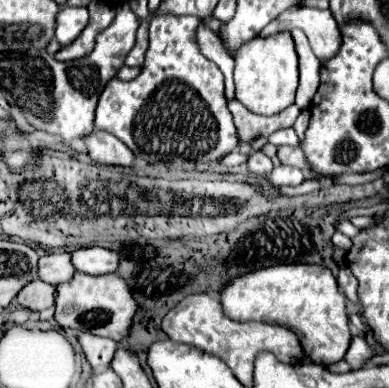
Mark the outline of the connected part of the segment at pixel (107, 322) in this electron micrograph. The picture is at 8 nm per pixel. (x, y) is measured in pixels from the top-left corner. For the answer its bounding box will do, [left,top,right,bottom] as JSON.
[54,273,138,341]

